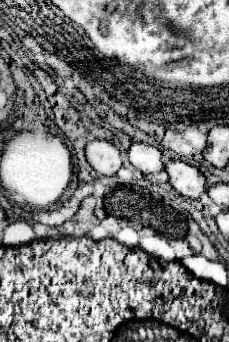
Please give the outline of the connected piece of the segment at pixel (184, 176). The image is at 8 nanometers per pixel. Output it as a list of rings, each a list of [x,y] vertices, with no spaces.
[[[171,161],[167,163],[167,173],[171,177],[171,185],[183,197],[197,201],[201,199],[201,195],[207,193],[207,179],[197,167],[183,163],[183,161]]]

